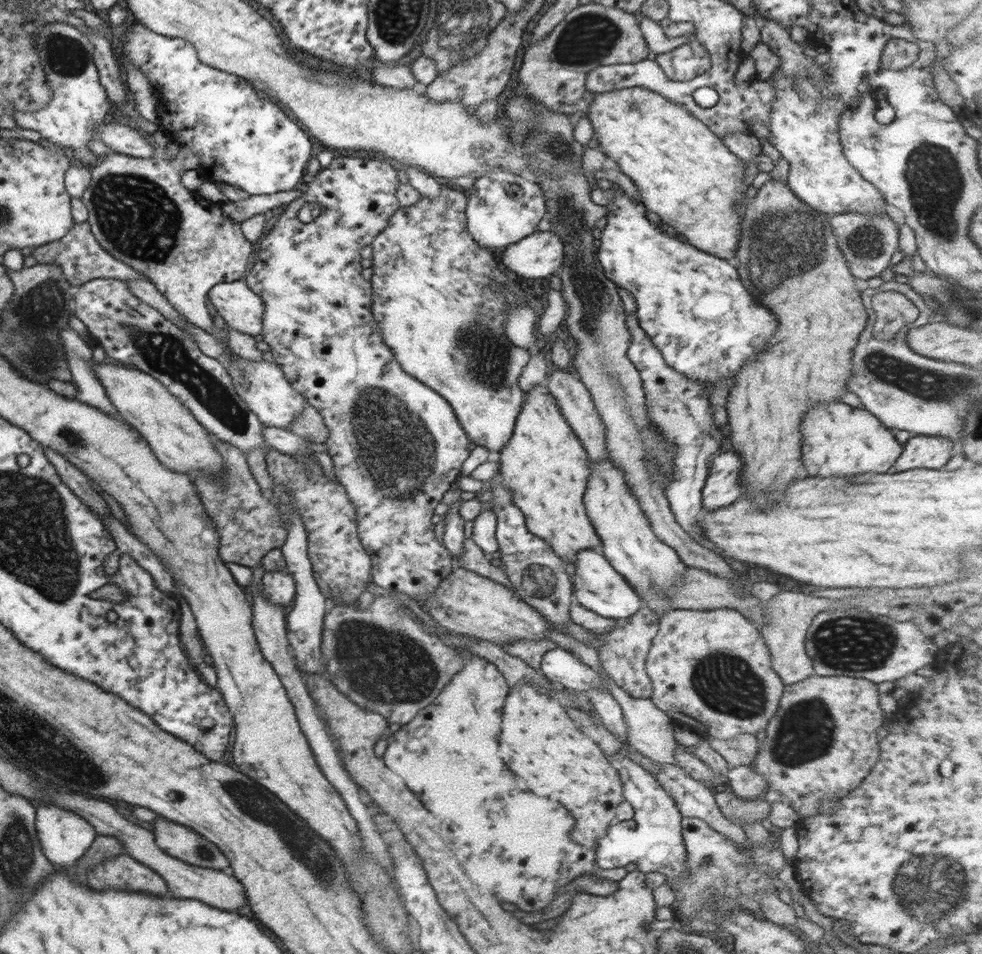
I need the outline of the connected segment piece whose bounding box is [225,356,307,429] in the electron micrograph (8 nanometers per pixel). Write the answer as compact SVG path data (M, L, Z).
M236 357L231 363L225 361L228 374L238 396L256 414L264 427L288 429L293 420L303 412L307 405L306 399L284 378L282 369L275 363L253 361L244 357Z

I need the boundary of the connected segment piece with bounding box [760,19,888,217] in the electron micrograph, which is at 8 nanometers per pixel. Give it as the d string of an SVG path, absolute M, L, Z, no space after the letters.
M775 20L760 21L760 29L761 40L780 59L780 68L768 79L776 88L776 100L769 116L767 137L781 157L790 164L787 185L804 204L829 217L848 212L888 216L887 204L881 192L860 176L843 153L839 125L839 118L844 113L842 99L834 95L828 99L823 96L817 104L806 99L807 95L821 98L820 87L826 86L830 80L822 60L804 55L800 47L802 43L792 41L790 29Z

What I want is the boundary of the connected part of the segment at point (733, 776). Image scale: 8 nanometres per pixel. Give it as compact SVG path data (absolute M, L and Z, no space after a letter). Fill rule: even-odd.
M738 765L730 768L725 775L733 793L742 799L755 799L766 793L767 782L761 774L754 772L749 765Z

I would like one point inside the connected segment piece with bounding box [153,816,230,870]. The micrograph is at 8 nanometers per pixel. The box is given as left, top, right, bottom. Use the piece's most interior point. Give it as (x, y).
(178, 841)

